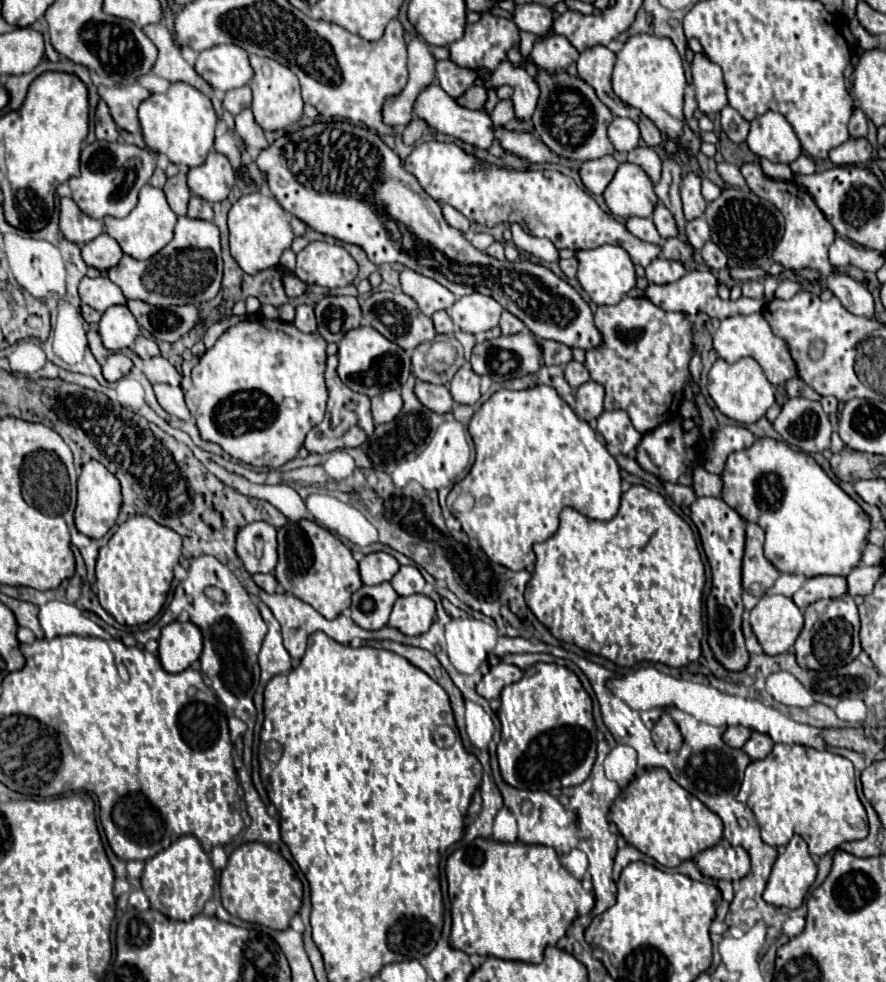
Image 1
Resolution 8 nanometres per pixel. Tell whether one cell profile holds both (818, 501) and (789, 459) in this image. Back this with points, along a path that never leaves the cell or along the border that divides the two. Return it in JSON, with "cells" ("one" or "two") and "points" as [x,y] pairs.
{"cells":"one","points":[[803,482]]}

